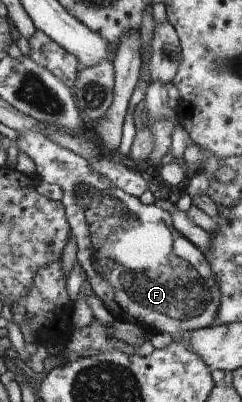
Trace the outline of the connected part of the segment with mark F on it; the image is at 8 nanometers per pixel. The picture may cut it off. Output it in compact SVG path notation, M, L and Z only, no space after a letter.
M19 132L19 150L24 151L36 165L37 173L47 183L62 187L62 204L66 218L78 245L77 259L95 295L120 322L134 322L148 334L167 331L171 336L206 328L214 323L220 302L220 291L207 261L193 242L175 229L172 215L153 204L143 204L137 196L115 187L108 179L89 167L80 155L53 143L41 132Z

